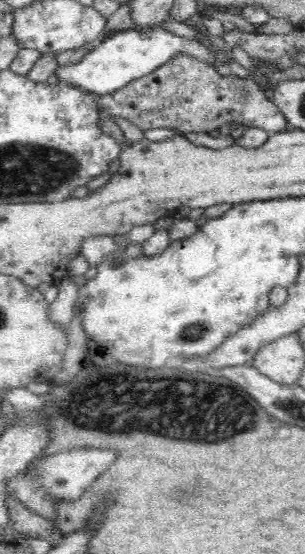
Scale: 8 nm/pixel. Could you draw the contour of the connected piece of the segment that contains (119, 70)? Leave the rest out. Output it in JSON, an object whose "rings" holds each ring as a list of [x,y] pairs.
{"rings":[[[132,27],[129,30],[117,31],[111,38],[104,39],[94,50],[86,53],[81,62],[73,66],[59,66],[56,74],[63,82],[99,97],[121,90],[123,86],[155,72],[157,68],[181,54],[189,54],[193,58],[202,59],[209,66],[221,64],[221,66],[229,67],[233,60],[229,52],[221,48],[206,46],[197,38],[178,36],[159,27],[146,32]]]}

